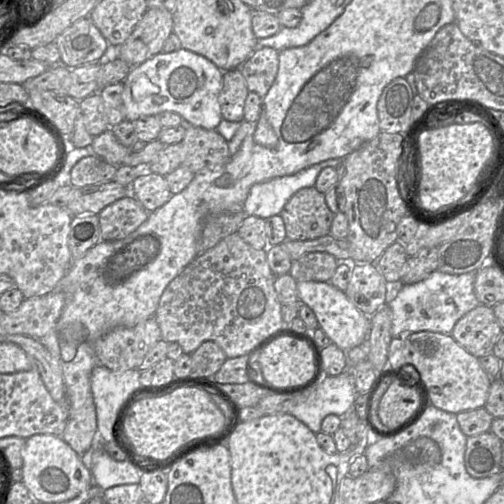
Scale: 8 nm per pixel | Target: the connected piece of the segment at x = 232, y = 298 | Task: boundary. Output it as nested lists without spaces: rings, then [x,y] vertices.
[[[233,233],[216,246],[200,253],[165,288],[154,318],[161,330],[161,339],[178,343],[183,353],[191,355],[204,341],[215,342],[226,358],[246,355],[261,339],[284,326],[281,306],[274,288],[276,276],[267,261],[266,250],[258,250]]]

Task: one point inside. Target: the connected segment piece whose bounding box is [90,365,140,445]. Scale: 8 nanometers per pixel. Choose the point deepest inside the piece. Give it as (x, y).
(109, 388)

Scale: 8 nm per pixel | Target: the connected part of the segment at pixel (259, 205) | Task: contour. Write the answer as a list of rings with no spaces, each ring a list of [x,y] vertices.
[[[328,159],[296,174],[253,185],[243,204],[246,215],[267,219],[280,214],[286,203],[298,190],[315,186],[316,179],[324,168],[336,167],[343,159]]]

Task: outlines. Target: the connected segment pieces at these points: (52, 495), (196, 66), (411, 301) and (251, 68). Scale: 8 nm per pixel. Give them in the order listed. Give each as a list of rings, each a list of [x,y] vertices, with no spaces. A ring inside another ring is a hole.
[[[36,434],[25,439],[22,483],[35,502],[57,503],[78,496],[92,484],[92,475],[82,458],[62,439],[51,434]]]
[[[187,49],[156,54],[132,67],[123,83],[124,120],[135,121],[169,111],[178,113],[194,126],[216,130],[223,118],[219,105],[223,71],[206,57]],[[161,96],[165,97],[165,102],[157,104],[157,97]]]
[[[436,269],[419,282],[408,285],[391,286],[391,294],[387,304],[392,312],[392,337],[403,332],[420,331],[451,334],[458,320],[479,304],[474,291],[475,276],[476,272],[448,274]]]
[[[263,47],[254,51],[240,67],[249,91],[264,97],[271,88],[279,69],[279,51]]]

